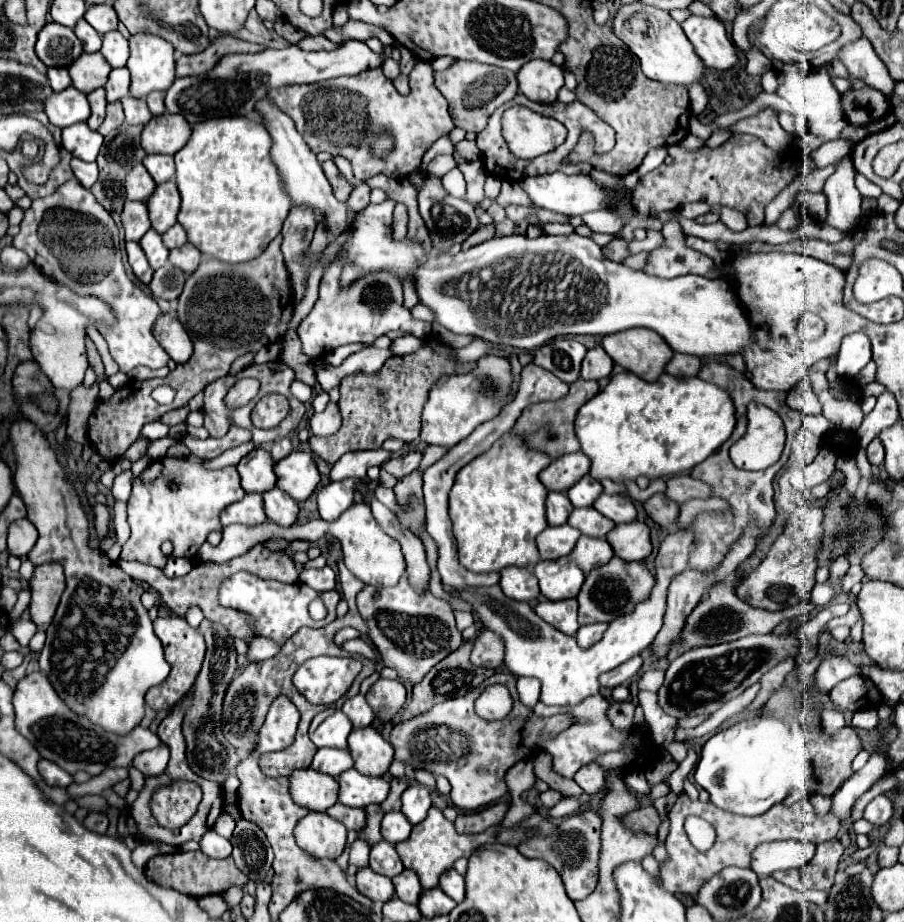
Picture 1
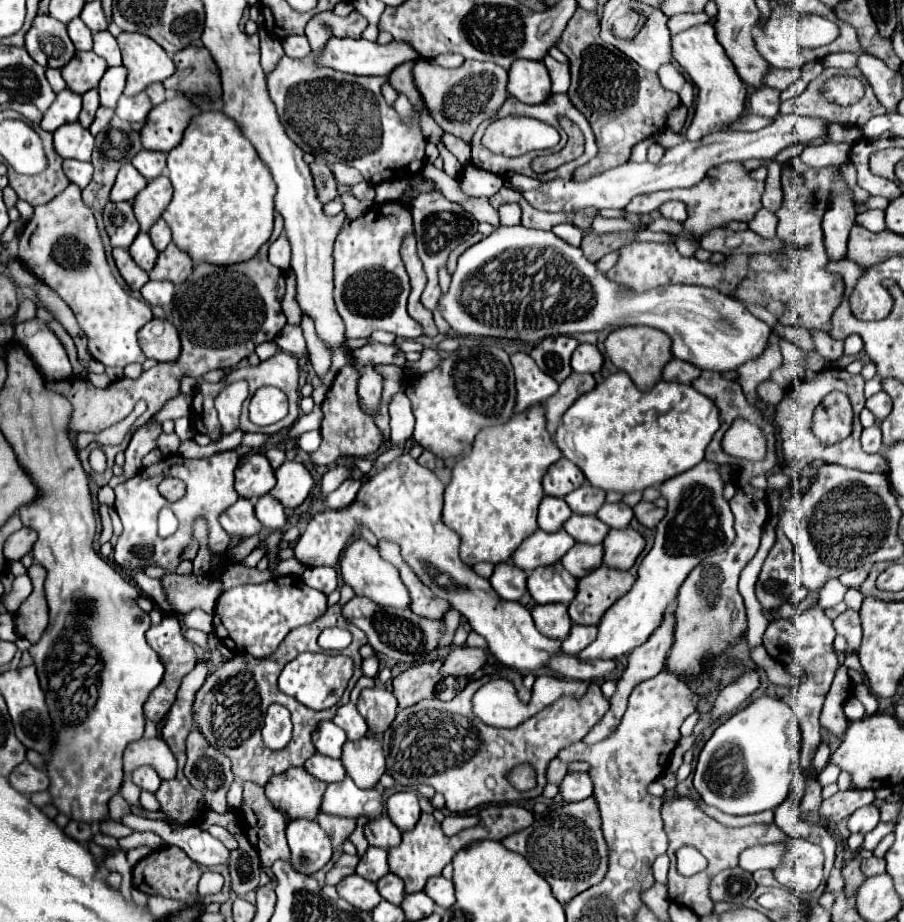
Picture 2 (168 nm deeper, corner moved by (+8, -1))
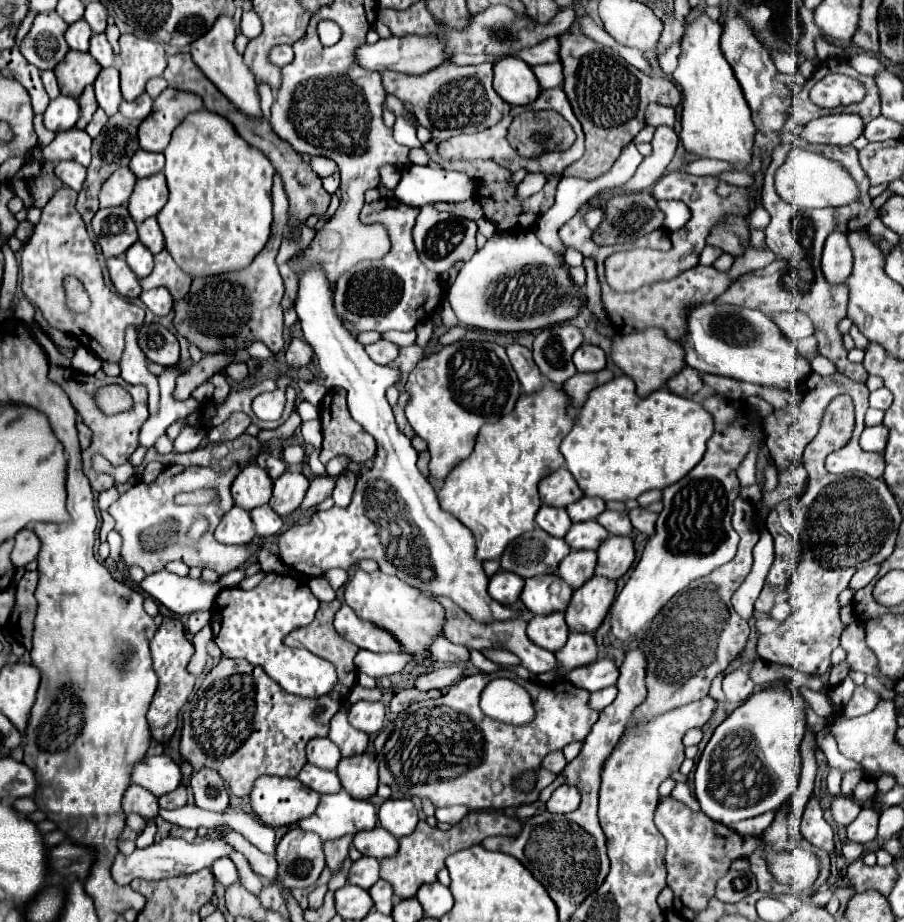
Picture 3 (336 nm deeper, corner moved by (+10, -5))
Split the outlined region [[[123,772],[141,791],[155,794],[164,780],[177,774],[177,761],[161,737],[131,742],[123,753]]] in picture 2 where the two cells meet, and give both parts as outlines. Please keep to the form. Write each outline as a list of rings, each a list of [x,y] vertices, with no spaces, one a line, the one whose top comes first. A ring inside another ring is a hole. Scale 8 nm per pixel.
[[[161,737],[131,742],[123,753],[123,772],[131,776],[138,767],[150,766],[164,780],[171,780],[177,774],[177,761],[168,744]]]
[[[150,766],[138,767],[137,770],[132,772],[130,777],[134,785],[138,786],[141,791],[151,792],[152,794],[158,791],[158,787],[163,782],[154,771],[154,768]]]

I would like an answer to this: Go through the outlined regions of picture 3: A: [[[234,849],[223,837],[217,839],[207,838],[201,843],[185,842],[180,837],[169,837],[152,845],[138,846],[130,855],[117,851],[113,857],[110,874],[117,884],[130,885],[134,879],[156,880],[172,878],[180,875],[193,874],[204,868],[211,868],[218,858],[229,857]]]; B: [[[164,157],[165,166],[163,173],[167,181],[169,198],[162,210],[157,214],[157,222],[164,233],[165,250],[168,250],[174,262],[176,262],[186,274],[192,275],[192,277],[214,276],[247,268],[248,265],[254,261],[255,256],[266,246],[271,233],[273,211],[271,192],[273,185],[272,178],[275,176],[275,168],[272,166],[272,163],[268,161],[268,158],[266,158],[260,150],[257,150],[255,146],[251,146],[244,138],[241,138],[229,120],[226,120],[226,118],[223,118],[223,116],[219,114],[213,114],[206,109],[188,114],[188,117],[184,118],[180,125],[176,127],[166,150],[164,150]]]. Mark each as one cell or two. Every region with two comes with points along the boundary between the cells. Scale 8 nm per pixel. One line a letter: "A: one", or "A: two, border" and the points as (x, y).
A: one
B: one

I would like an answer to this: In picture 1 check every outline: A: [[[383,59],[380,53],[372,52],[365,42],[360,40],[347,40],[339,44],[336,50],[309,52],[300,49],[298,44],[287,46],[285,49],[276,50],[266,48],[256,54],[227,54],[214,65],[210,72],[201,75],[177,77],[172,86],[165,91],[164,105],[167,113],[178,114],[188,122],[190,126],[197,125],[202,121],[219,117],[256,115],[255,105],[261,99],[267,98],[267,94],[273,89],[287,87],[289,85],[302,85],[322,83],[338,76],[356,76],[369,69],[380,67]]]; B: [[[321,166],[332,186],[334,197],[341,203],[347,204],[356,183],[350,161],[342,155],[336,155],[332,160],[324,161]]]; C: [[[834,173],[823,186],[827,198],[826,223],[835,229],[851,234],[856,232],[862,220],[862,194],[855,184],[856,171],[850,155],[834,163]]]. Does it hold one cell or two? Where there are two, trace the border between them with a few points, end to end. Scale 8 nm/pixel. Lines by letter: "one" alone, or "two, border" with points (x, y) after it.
A: one
B: two, border (332, 159), (339, 172), (353, 185)
C: one

